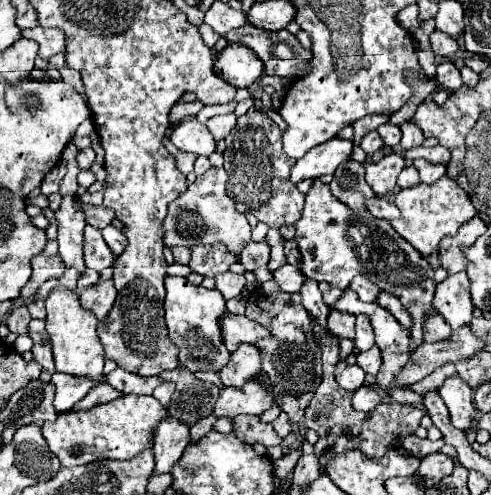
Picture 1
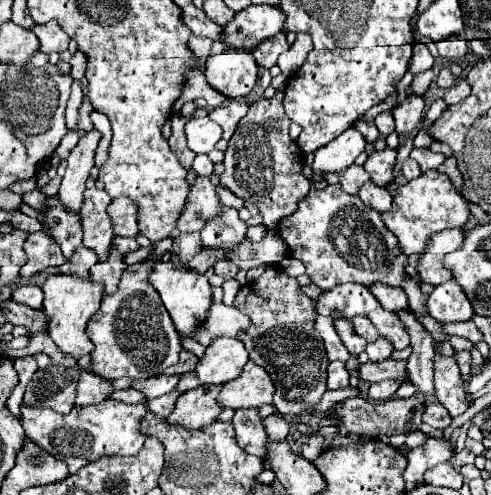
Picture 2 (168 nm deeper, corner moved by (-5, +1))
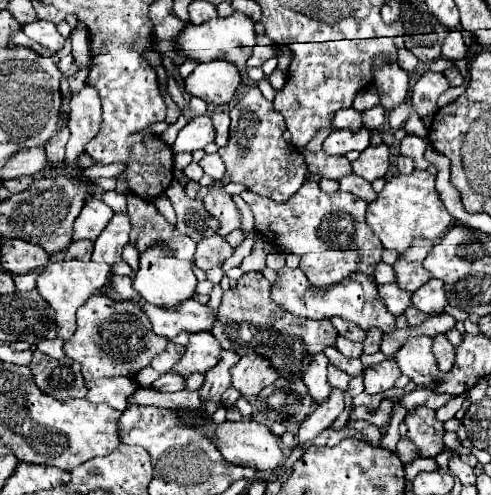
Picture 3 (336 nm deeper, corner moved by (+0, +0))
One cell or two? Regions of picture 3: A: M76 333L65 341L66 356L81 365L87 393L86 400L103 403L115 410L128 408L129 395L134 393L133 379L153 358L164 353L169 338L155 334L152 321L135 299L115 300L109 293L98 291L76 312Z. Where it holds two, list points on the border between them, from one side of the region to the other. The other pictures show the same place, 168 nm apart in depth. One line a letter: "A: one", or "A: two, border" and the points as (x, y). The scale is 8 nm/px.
A: two, border (132, 379), (124, 376), (113, 376), (85, 381)

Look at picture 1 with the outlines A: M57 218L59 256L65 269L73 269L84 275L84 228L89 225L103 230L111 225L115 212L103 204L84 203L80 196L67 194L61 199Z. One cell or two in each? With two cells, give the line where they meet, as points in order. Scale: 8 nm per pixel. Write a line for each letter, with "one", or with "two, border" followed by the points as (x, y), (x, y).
A: two, border (75, 195), (74, 202), (82, 211), (84, 221), (87, 224)

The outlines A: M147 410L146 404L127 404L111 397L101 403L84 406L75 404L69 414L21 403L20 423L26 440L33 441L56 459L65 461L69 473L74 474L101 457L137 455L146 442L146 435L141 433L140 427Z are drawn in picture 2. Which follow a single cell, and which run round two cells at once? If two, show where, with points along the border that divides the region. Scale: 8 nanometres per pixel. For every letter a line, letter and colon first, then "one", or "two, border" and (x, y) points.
A: one

